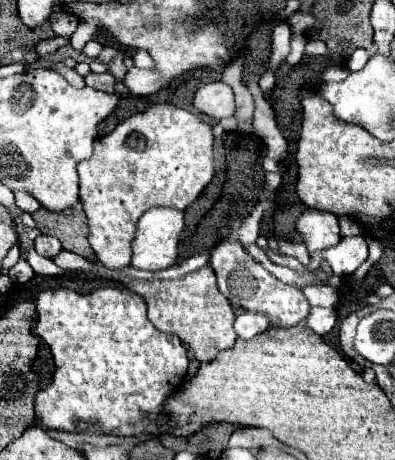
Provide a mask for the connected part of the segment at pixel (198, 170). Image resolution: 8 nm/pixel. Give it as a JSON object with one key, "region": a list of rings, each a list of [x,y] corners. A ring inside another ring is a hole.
{"region":[[[152,103],[144,111],[128,117],[116,129],[94,141],[94,153],[90,159],[78,163],[80,175],[80,201],[84,213],[88,217],[90,227],[90,245],[98,257],[98,261],[108,269],[124,269],[130,263],[130,243],[134,237],[134,225],[140,215],[152,207],[172,207],[184,211],[190,207],[198,195],[206,189],[206,185],[214,177],[214,135],[212,127],[206,121],[200,121],[194,113],[180,109],[172,103]],[[130,133],[140,133],[146,137],[146,149],[132,149],[126,139]]]}

